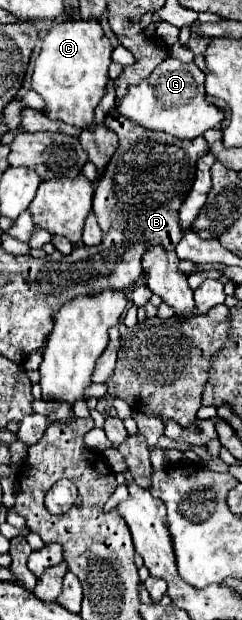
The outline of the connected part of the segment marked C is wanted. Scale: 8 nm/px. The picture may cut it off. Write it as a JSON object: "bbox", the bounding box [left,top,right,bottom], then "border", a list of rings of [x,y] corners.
{"bbox":[32,18,114,130],"border":[[[98,18],[68,20],[48,32],[32,76],[32,90],[44,98],[48,118],[74,124],[82,130],[94,122],[94,108],[106,92],[112,50],[114,46],[104,34]]]}

